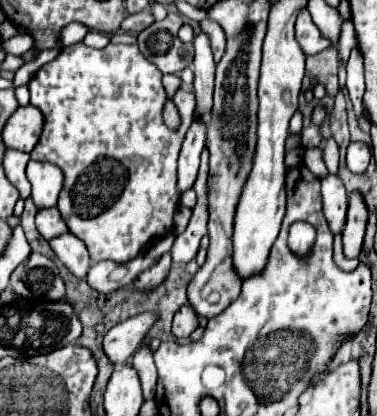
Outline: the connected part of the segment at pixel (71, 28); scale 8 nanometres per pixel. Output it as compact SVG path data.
M69 23L67 27L61 29L61 35L59 35L59 43L61 47L69 47L73 43L79 43L83 41L83 37L87 35L89 29L85 29L83 25L77 25L77 23Z

